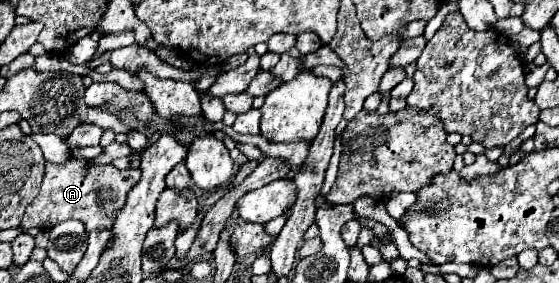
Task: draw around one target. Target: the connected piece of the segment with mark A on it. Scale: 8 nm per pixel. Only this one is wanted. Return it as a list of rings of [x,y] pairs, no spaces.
[[[69,157],[61,165],[45,163],[45,177],[39,195],[27,207],[21,225],[25,229],[31,227],[51,229],[61,221],[79,219],[83,221],[87,233],[97,229],[111,229],[119,211],[123,209],[127,193],[137,181],[139,181],[139,169],[119,171],[113,165],[93,165],[91,161],[77,157]]]

